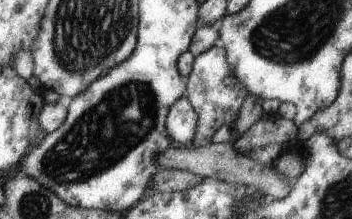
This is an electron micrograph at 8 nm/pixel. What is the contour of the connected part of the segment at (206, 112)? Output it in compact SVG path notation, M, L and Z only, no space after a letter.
M211 47L194 57L192 69L188 76L185 96L198 113L198 128L192 146L204 147L211 143L211 137L223 124L234 125L237 112L247 96L247 87L234 74L233 67L226 58L223 47Z

